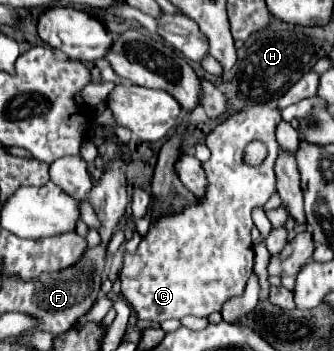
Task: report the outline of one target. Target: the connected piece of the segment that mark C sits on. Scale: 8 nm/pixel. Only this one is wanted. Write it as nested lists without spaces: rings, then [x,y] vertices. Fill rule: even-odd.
[[[271,103],[263,105],[249,105],[239,113],[231,113],[225,121],[221,121],[213,133],[207,135],[205,143],[211,149],[211,159],[205,161],[201,167],[207,175],[207,189],[205,197],[189,203],[179,213],[159,215],[155,223],[151,223],[149,233],[141,237],[141,243],[135,253],[123,255],[123,265],[119,271],[121,293],[129,307],[137,313],[139,319],[151,323],[163,323],[167,319],[183,319],[185,315],[195,317],[209,317],[213,311],[221,311],[223,303],[229,297],[243,295],[249,277],[253,275],[253,241],[251,229],[253,219],[251,211],[255,207],[263,207],[267,199],[275,191],[275,159],[277,159],[277,141],[275,141],[275,127],[281,121],[281,113],[271,107]],[[251,141],[261,141],[267,147],[267,157],[261,165],[249,165],[243,161],[245,147]]]

